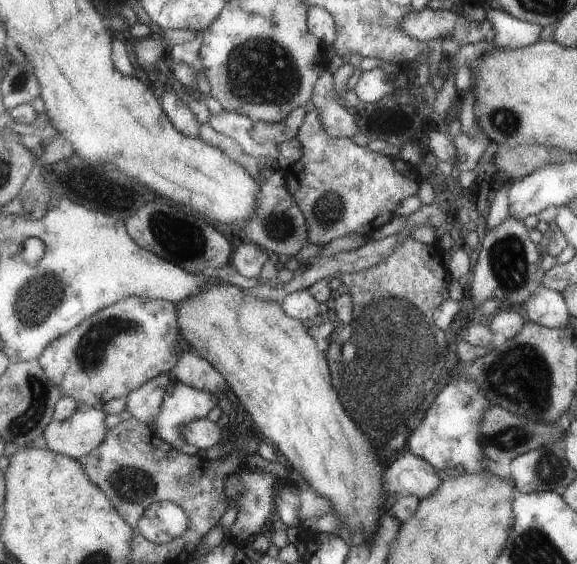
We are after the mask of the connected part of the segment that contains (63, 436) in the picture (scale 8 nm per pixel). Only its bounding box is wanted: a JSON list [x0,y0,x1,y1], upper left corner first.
[42,407,109,459]

